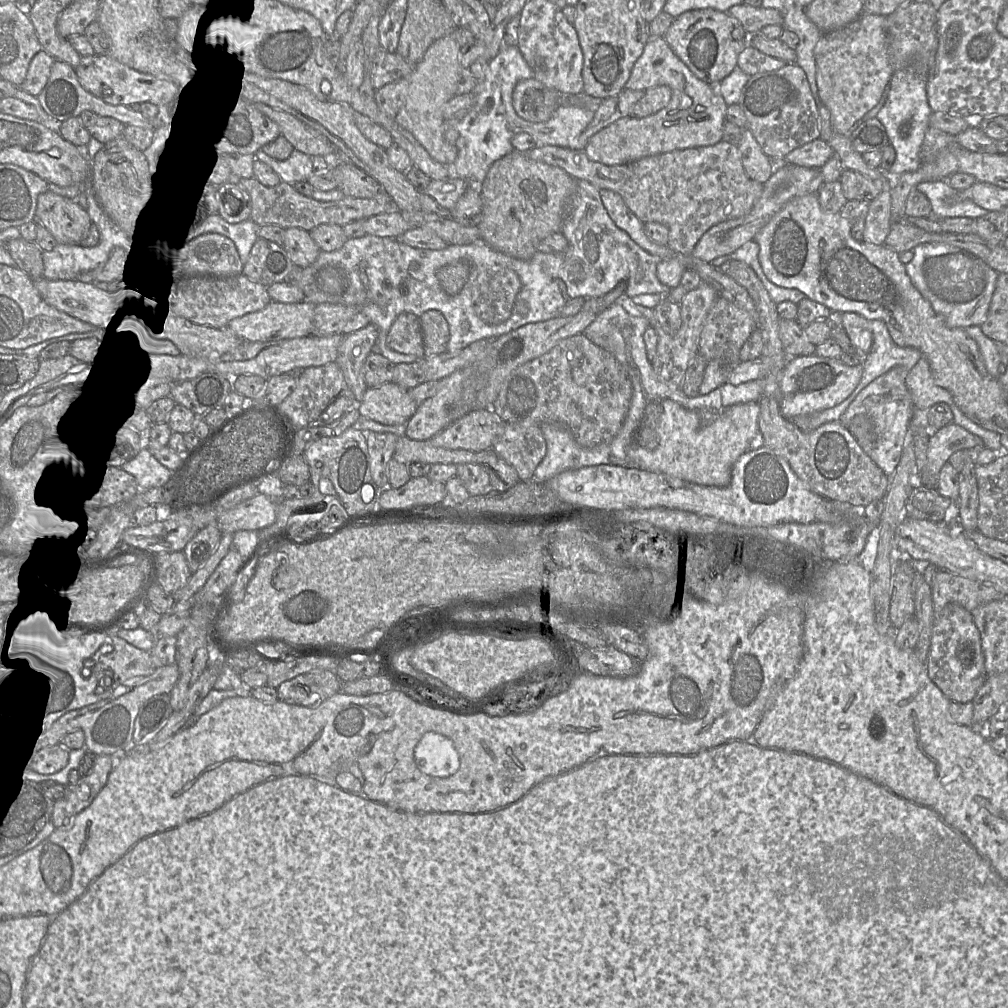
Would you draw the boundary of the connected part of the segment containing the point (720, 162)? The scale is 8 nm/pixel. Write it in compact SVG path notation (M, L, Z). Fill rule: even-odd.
M724 140L712 146L675 150L613 166L592 161L584 150L559 146L535 147L525 154L535 161L563 169L576 180L587 180L598 190L608 189L618 193L643 224L657 222L667 226L668 246L685 255L691 254L700 238L712 226L747 214L763 191L763 184L752 180L746 174L738 146Z

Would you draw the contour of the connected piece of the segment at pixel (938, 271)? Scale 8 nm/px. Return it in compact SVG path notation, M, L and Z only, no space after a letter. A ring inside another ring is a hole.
M924 243L913 249L913 259L905 265L907 275L914 287L927 299L951 328L981 326L989 313L999 273L975 255L943 243Z

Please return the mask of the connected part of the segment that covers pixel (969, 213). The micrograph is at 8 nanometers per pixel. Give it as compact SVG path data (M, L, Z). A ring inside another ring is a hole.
M947 180L922 182L916 186L930 201L932 216L945 218L979 218L988 213L970 200L958 199L958 190L950 187Z

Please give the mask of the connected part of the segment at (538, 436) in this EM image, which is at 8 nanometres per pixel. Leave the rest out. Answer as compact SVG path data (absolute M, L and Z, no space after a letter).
M533 422L505 423L503 434L492 448L516 469L520 481L533 480L534 471L547 451L542 429Z

